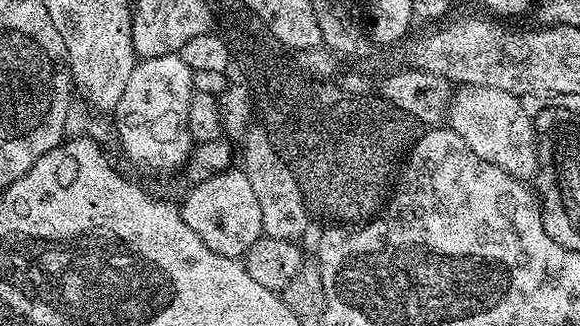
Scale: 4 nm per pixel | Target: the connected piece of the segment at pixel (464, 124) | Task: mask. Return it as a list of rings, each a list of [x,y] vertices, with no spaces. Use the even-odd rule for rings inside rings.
[[[464,84],[452,91],[445,120],[455,133],[465,138],[465,146],[469,146],[477,158],[485,158],[485,162],[493,162],[493,166],[508,172],[515,179],[526,181],[534,177],[537,152],[533,116],[523,109],[523,104],[520,97],[505,94],[505,90]]]

